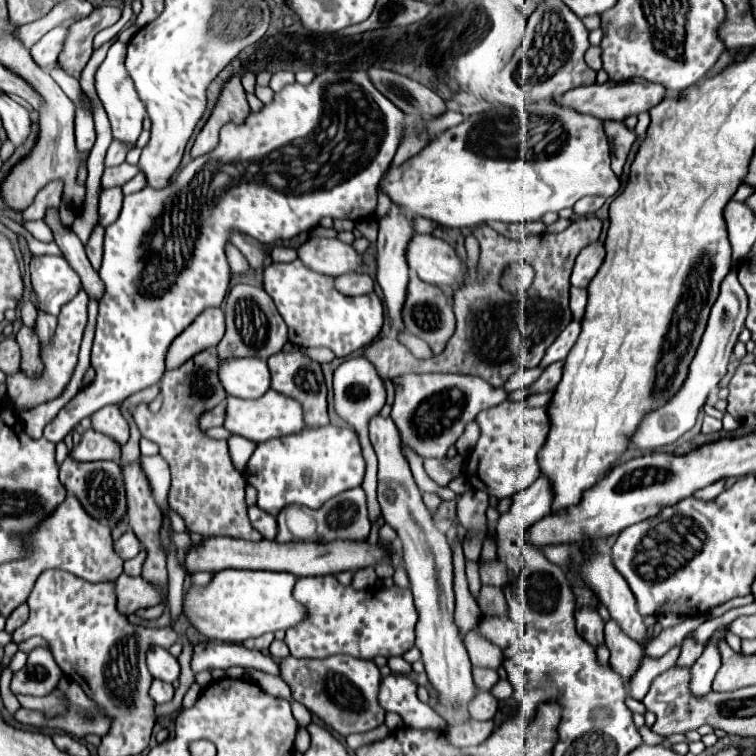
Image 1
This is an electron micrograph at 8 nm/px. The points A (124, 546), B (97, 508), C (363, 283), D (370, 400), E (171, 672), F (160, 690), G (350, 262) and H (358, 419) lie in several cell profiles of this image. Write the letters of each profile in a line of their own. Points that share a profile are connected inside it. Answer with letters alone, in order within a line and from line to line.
A
B
C
D H
E
F
G

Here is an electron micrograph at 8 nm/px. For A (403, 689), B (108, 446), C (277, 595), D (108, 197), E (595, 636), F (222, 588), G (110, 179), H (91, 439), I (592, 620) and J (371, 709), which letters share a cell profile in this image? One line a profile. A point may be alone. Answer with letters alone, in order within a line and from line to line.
A
B H
C F
D
E I
G
J

